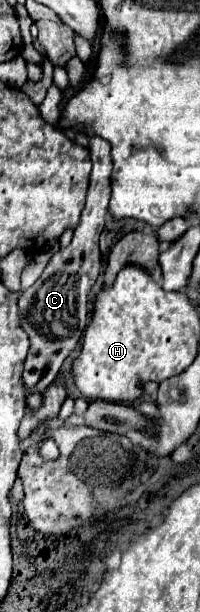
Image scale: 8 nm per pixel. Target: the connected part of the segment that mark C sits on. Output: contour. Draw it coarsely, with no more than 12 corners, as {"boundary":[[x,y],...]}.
{"boundary":[[91,140],[69,246],[21,292],[25,396],[43,392],[89,322],[111,198],[109,142]]}

